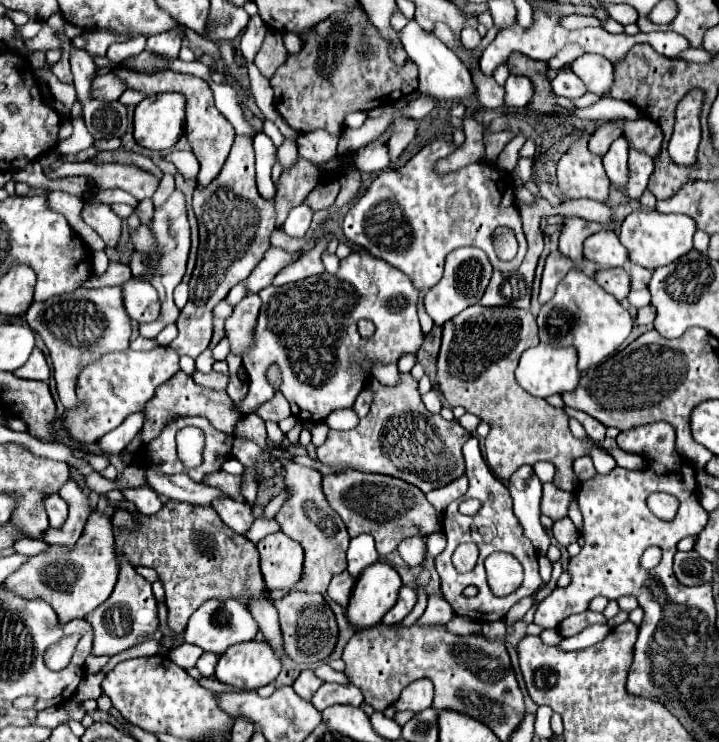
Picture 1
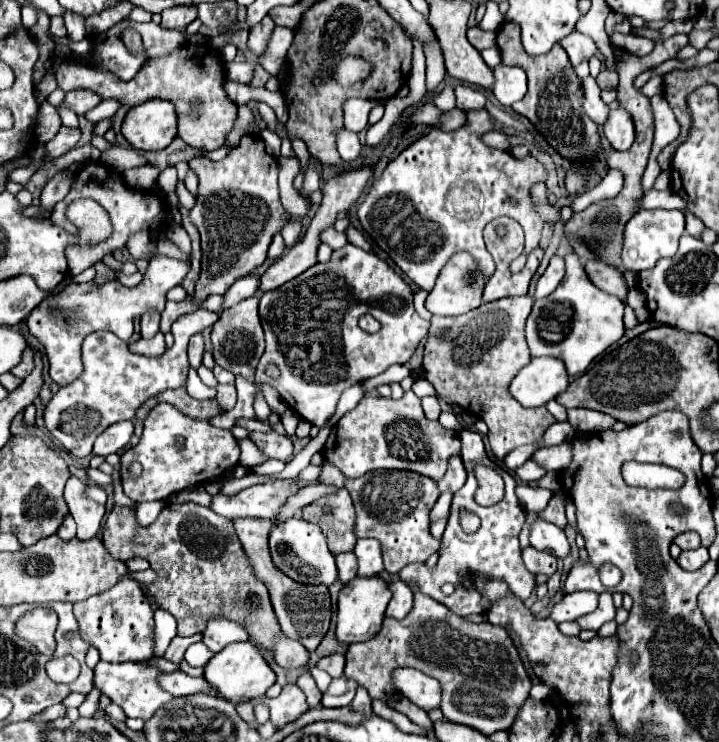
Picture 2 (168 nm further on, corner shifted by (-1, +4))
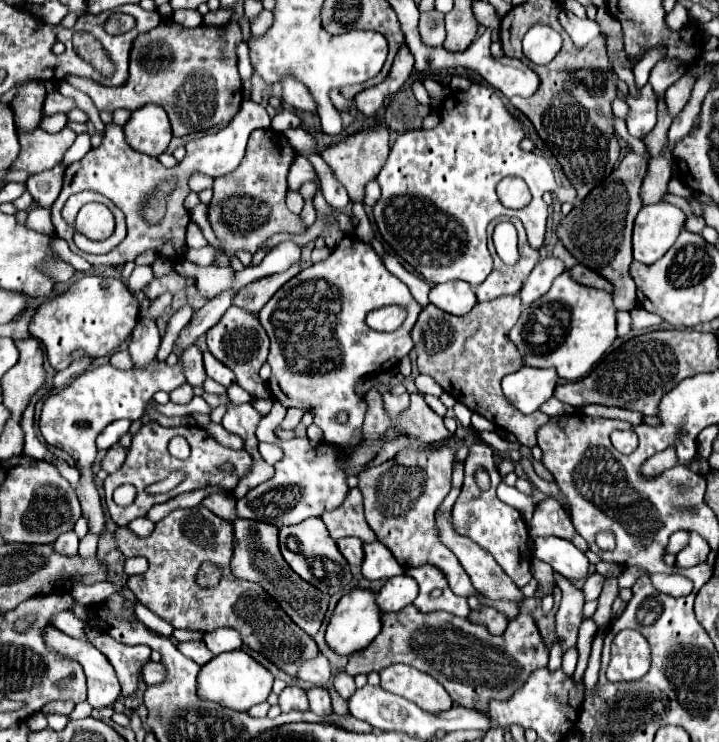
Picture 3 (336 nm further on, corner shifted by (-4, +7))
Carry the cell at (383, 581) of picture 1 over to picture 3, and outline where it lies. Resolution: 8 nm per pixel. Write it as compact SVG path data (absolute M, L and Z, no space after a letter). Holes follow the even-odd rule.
M353 589L351 593L343 595L341 601L335 607L335 613L331 615L331 621L327 625L325 641L337 655L351 655L359 649L365 649L381 631L381 609L377 607L375 593L369 589Z

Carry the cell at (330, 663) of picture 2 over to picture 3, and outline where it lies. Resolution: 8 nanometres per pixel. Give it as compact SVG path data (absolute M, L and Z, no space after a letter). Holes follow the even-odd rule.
M345 671L337 673L337 677L333 679L333 687L337 689L337 693L343 697L343 699L349 699L351 693L355 693L355 681L351 675L347 675Z

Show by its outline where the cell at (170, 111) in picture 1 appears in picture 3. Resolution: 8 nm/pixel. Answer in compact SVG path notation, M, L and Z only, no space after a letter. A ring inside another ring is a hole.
M147 105L133 111L123 127L129 147L149 157L161 155L171 141L171 123L159 105Z

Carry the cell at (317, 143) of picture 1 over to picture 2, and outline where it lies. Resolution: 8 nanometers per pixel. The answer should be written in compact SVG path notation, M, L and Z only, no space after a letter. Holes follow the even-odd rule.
M310 158L310 164L308 164L306 174L304 174L304 188L302 188L302 192L308 194L308 192L318 190L318 188L320 188L320 174L316 170L316 160Z

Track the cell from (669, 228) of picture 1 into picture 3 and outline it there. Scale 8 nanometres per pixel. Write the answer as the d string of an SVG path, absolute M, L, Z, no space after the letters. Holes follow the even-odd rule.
M671 203L643 207L633 229L633 259L647 265L661 259L675 243L683 223L685 213Z

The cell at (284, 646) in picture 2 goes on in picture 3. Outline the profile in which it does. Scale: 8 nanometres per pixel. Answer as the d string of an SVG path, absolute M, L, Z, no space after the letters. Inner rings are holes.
M321 653L315 659L301 663L299 667L299 679L309 681L317 687L327 687L329 677L331 677L331 667L329 667L329 661Z

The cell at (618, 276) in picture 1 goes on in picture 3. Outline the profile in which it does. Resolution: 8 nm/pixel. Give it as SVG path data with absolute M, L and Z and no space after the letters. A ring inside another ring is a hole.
M575 265L573 269L569 269L569 273L571 273L571 279L573 281L579 281L581 285L603 289L607 293L613 293L613 285L609 281L605 281L601 275L597 275L595 271L591 271L591 269L583 267L583 265Z

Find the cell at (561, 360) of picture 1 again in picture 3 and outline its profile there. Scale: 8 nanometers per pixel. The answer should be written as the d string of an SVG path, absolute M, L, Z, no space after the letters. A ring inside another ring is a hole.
M521 367L519 371L503 377L503 393L511 405L529 415L553 395L557 379L555 369Z

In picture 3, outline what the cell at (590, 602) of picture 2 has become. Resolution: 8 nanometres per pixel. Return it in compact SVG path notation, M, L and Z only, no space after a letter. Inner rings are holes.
M593 573L593 575L587 577L587 581L585 581L585 585L583 585L583 593L585 593L585 599L587 599L587 601L599 597L599 593L601 593L601 589L603 589L603 581L605 581L605 577L599 575L599 573Z

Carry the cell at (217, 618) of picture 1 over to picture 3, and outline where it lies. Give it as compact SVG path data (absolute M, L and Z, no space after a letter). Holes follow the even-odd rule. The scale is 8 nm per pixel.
M215 629L211 633L205 633L203 641L207 643L207 647L211 649L213 655L219 655L219 653L225 653L225 651L235 651L235 649L241 649L243 643L241 643L241 637L235 629Z

